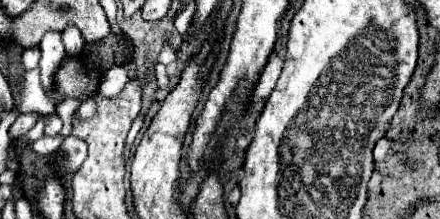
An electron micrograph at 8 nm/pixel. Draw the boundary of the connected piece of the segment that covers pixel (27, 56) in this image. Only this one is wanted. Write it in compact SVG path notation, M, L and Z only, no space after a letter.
M30 47L22 53L22 63L24 63L26 69L38 67L38 61L40 61L40 49L38 47Z

